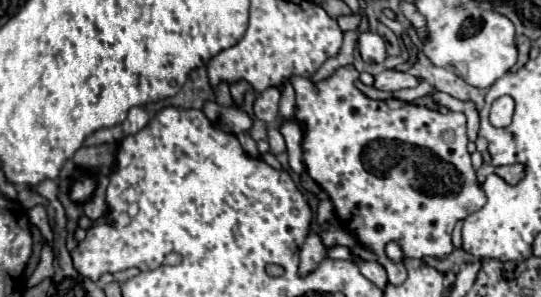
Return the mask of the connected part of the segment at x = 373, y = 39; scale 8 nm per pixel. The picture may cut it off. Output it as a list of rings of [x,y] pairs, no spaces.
[[[367,31],[367,33],[359,35],[357,47],[361,51],[363,61],[367,61],[367,63],[383,63],[385,57],[387,57],[387,53],[385,53],[385,41],[377,33]]]

